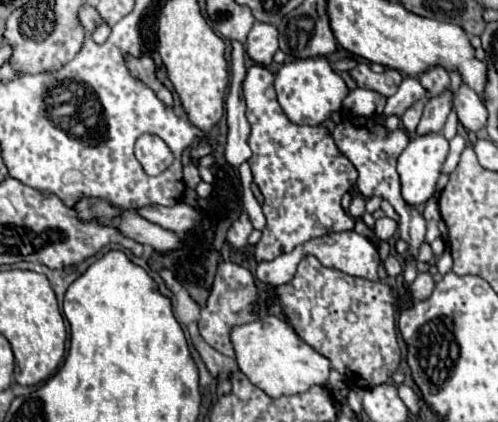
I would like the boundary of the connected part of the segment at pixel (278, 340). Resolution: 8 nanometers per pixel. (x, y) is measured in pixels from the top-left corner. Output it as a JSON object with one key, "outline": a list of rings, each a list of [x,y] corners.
{"outline":[[[263,315],[263,319],[235,327],[231,331],[231,341],[239,369],[269,397],[297,395],[313,385],[325,385],[329,377],[331,369],[327,357],[315,353],[315,349],[311,349],[311,345],[307,345],[285,319],[275,315]]]}

